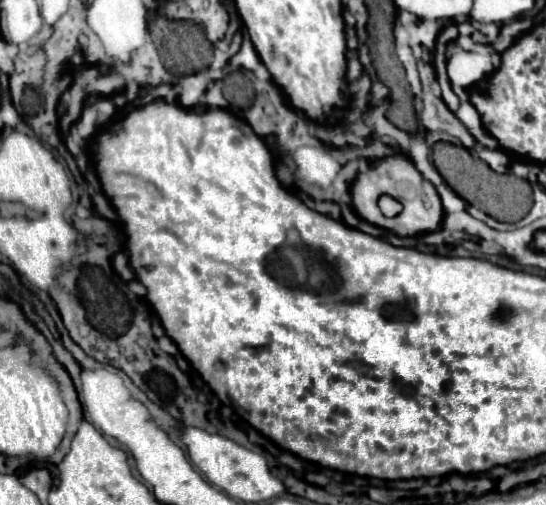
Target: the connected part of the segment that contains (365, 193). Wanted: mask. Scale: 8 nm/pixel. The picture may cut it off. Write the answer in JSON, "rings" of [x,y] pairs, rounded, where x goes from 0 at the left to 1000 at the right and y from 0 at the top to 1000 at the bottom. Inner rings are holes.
{"rings":[[[736,303],[681,319],[667,343],[652,347],[645,374],[641,374],[641,386],[645,386],[645,410],[659,434],[667,434],[681,446],[714,453],[733,469],[762,465],[762,461],[791,461],[791,457],[802,457],[810,446],[813,418],[810,418],[810,402],[806,402],[806,390],[799,382],[799,370],[777,347],[773,347],[773,370],[769,370],[769,339]],[[700,382],[718,386],[725,398],[733,398],[740,406],[740,414],[729,430],[707,434],[700,426],[700,418],[692,414],[692,390]]]}

